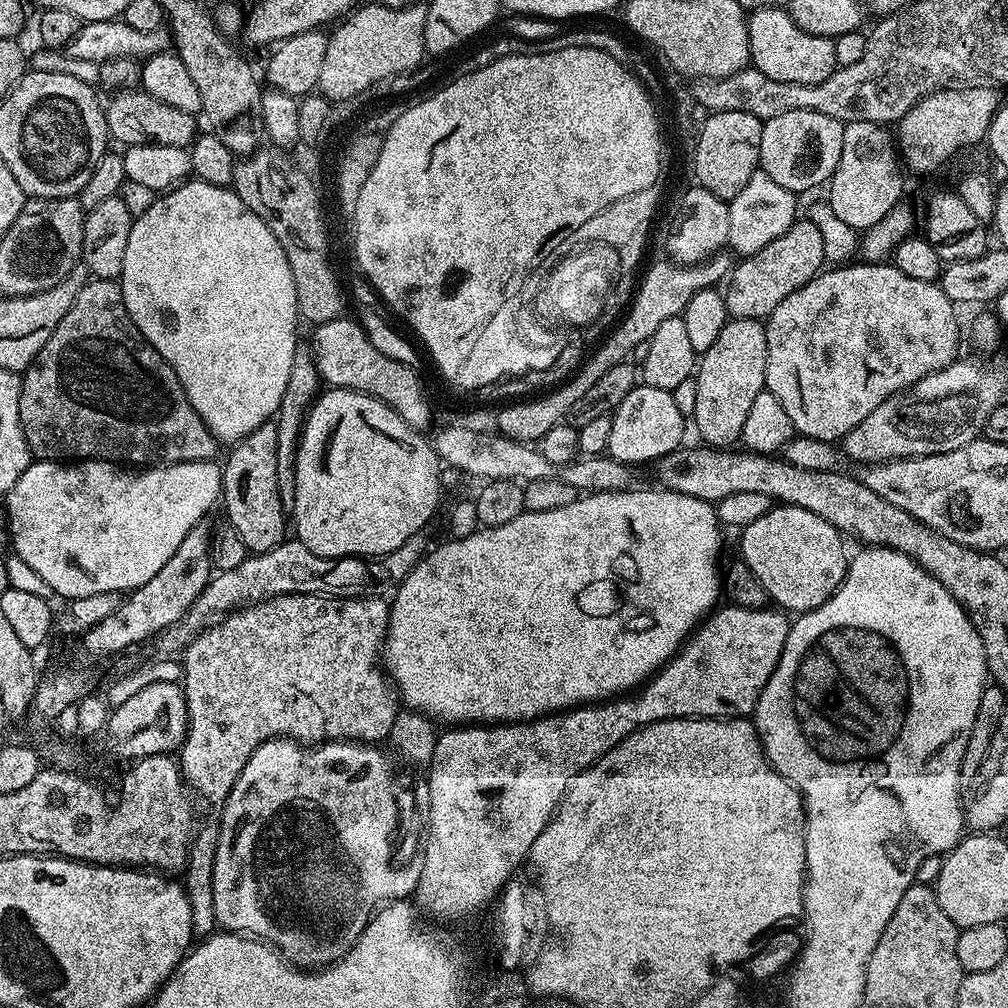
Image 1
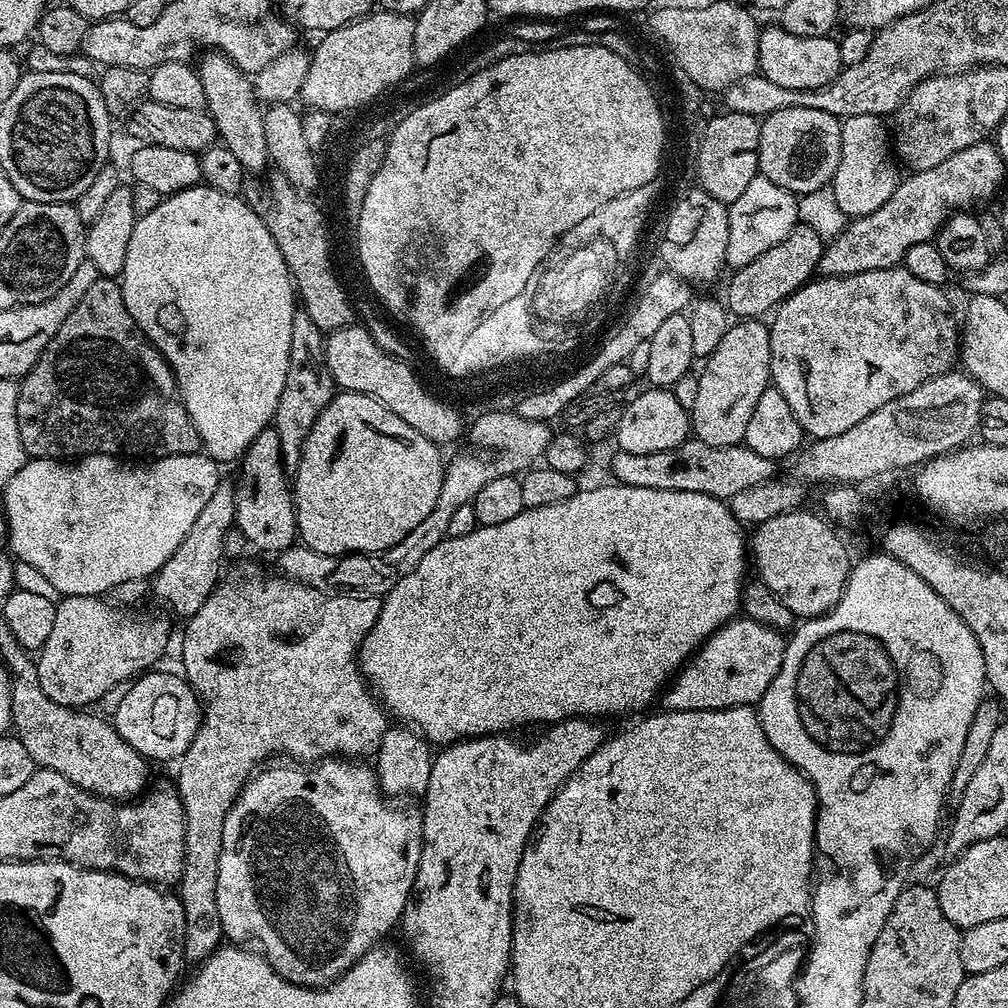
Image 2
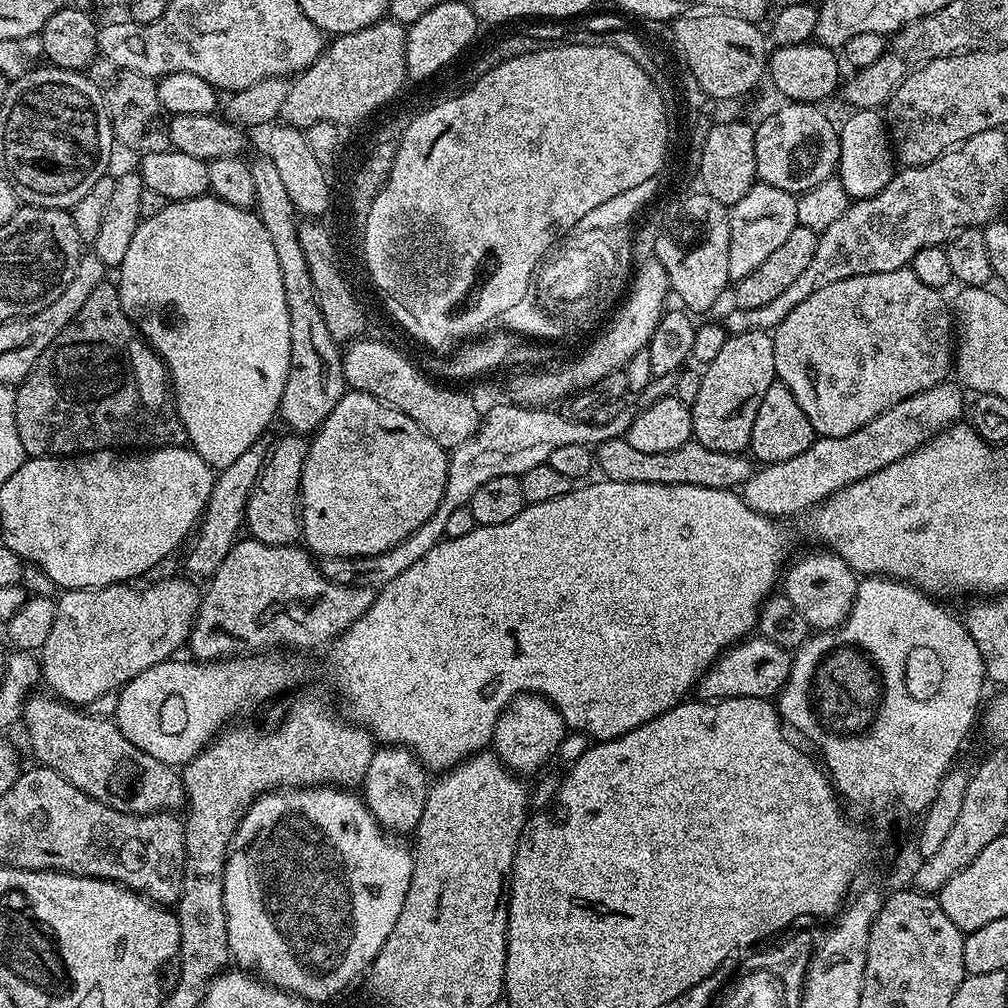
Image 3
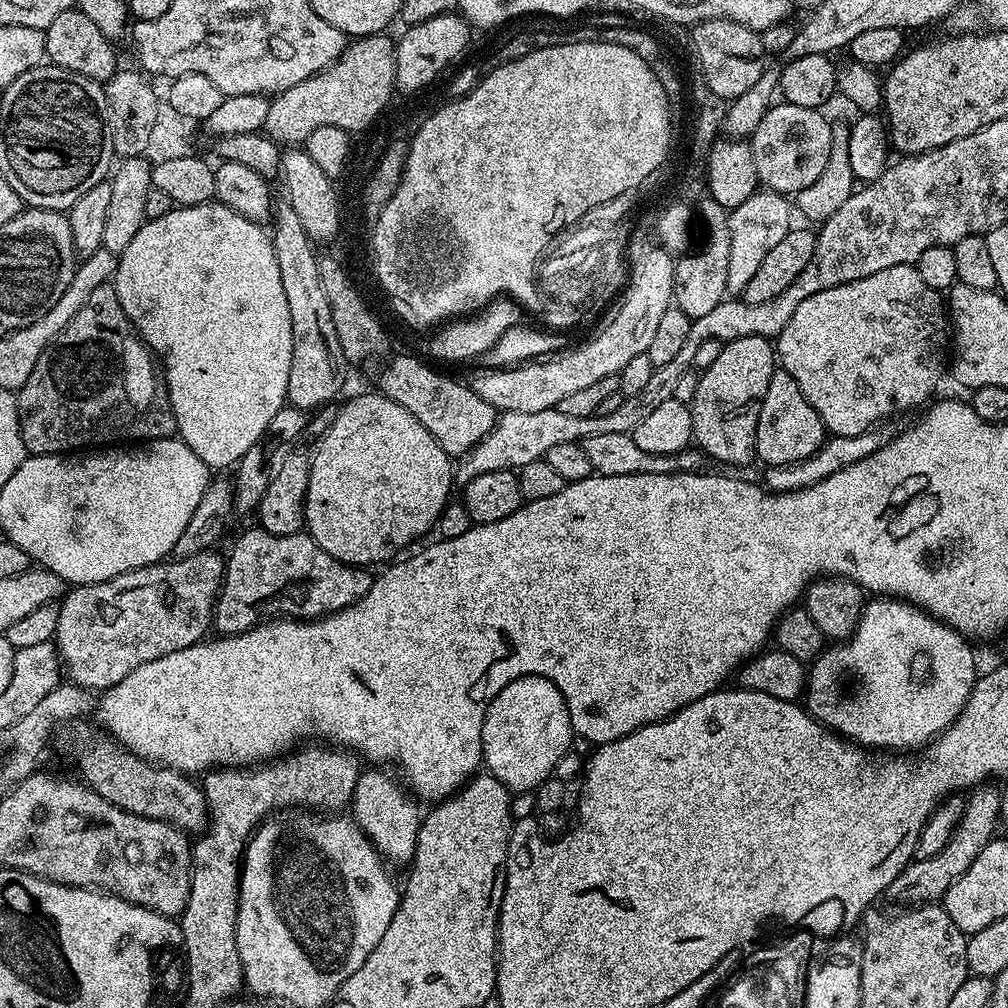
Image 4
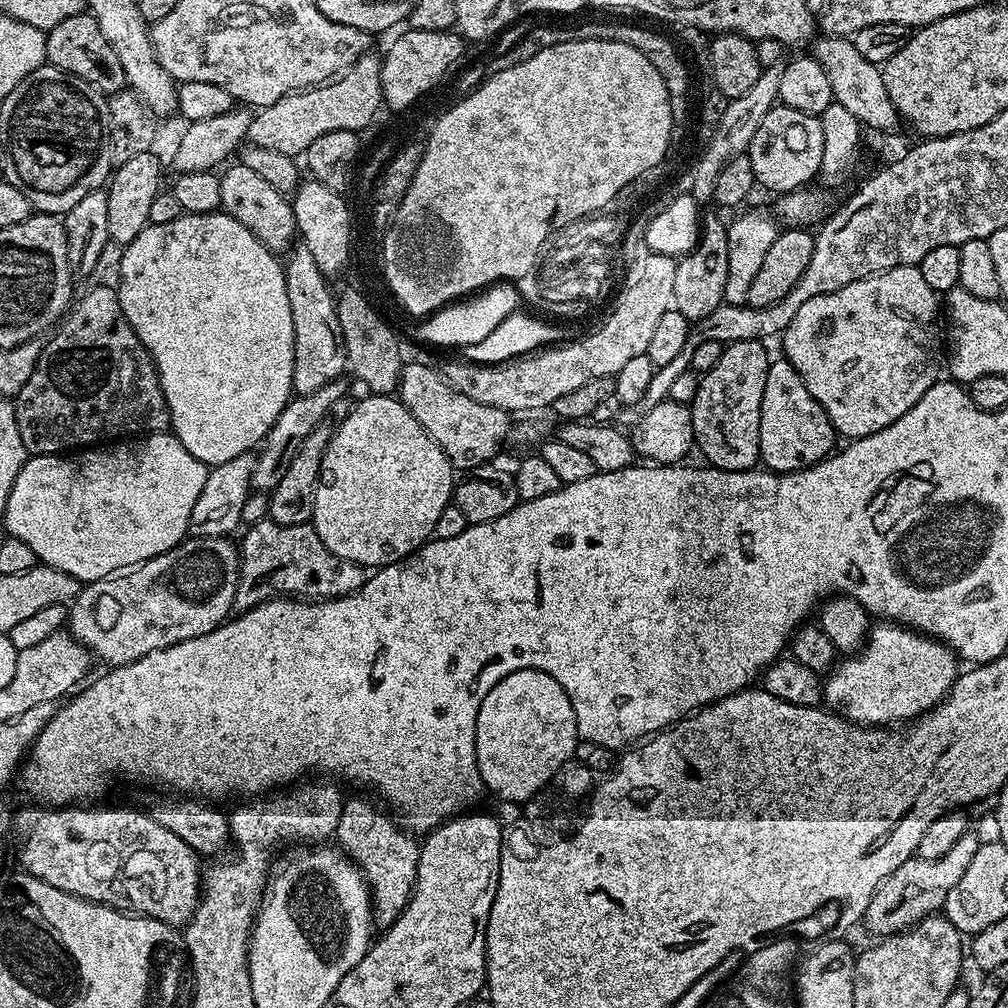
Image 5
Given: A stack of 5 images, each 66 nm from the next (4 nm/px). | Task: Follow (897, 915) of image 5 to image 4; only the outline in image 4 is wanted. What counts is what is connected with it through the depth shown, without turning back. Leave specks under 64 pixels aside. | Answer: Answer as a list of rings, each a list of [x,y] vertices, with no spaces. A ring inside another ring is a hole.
[[[985,782],[969,791],[964,801],[964,813],[962,822],[958,822],[958,830],[950,838],[946,850],[934,854],[934,858],[925,860],[913,859],[894,878],[894,882],[888,887],[887,899],[897,900],[900,906],[915,906],[936,902],[943,897],[949,886],[955,882],[966,870],[970,870],[970,862],[982,854],[982,850],[988,845],[990,838],[997,835],[998,821],[1000,818],[1001,789],[995,788],[995,783]]]

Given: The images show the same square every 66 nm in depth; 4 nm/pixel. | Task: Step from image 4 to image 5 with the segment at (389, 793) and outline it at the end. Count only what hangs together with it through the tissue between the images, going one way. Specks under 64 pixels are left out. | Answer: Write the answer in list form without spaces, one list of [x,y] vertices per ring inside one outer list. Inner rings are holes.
[[[364,796],[345,799],[342,818],[338,818],[335,843],[362,869],[372,893],[372,910],[381,925],[393,924],[408,905],[420,861],[420,844],[415,835],[402,830],[391,815],[387,816]]]

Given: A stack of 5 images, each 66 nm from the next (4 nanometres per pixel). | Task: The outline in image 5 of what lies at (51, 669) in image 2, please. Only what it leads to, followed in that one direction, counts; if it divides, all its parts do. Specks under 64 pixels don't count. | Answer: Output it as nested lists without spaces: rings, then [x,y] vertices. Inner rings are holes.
[[[196,534],[177,544],[170,551],[163,552],[161,556],[156,556],[152,560],[145,560],[143,564],[117,575],[115,579],[93,580],[85,583],[70,605],[66,625],[67,631],[79,644],[84,645],[97,661],[105,660],[105,665],[115,666],[117,664],[129,664],[154,650],[162,650],[166,646],[174,646],[178,642],[186,642],[190,638],[198,638],[202,634],[214,630],[229,619],[236,603],[236,587],[240,581],[240,554],[237,545],[231,544],[230,541],[231,539],[228,536],[201,536]]]

